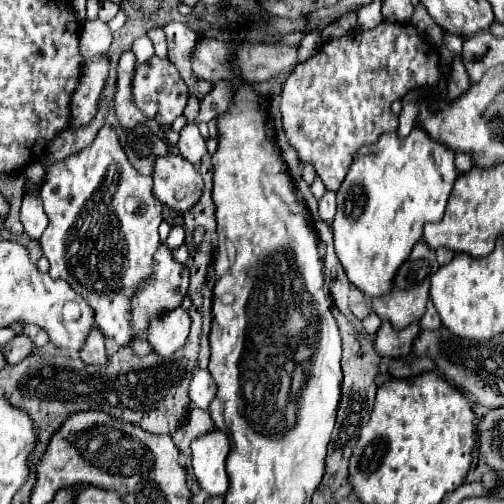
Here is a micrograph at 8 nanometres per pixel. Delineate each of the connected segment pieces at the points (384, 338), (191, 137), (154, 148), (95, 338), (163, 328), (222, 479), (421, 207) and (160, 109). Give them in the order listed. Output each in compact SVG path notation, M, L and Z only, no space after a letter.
M382 322L380 330L376 332L376 352L386 358L406 358L410 356L412 340L418 336L420 324L414 322L402 330L394 330L388 322Z
M186 124L186 126L180 130L178 150L180 150L180 156L182 156L184 160L188 160L188 162L194 164L194 166L200 166L200 162L202 162L202 158L206 156L208 150L206 150L204 138L200 136L196 124Z
M138 124L136 128L126 130L124 152L126 152L128 160L132 162L132 166L142 176L150 176L154 158L156 156L166 156L168 146L158 134L150 132L150 128L146 124Z
M92 326L92 332L88 332L88 340L84 342L84 348L80 350L80 358L88 364L102 366L106 364L106 348L104 348L104 334Z
M182 308L166 312L160 318L154 318L148 330L148 342L152 350L162 356L170 358L186 344L190 330L190 316Z
M212 430L192 442L192 470L208 496L224 496L228 488L228 476L224 462L230 450L230 440L224 432Z
M416 126L404 140L400 140L398 130L386 132L368 154L354 156L338 188L338 208L332 220L332 232L336 256L348 280L358 290L366 296L390 292L398 266L422 238L422 226L426 222L440 222L444 216L456 178L452 148L432 142L432 138Z
M152 56L148 62L136 64L134 76L132 76L132 102L148 118L156 120L162 128L168 128L178 116L182 116L186 100L188 100L188 86L168 58L162 60L158 56Z

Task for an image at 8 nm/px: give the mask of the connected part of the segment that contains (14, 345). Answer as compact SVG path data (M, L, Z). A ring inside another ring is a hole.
M20 334L20 336L16 336L16 338L4 348L4 356L6 356L8 364L18 364L18 362L24 360L26 356L30 356L32 350L34 350L32 340L28 340L28 336Z

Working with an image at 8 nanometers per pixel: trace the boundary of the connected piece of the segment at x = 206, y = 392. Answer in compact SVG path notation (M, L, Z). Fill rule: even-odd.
M196 366L196 372L192 372L192 380L190 380L190 400L198 408L208 408L214 396L216 396L216 384L210 372Z

